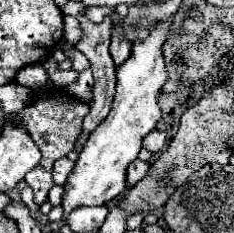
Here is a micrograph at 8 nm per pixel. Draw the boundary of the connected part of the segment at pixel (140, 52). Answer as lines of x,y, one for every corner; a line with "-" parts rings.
172,19
158,21
144,41
132,43
130,57
116,69
116,93
108,117
98,125
98,129
86,141
76,167
64,185
64,217
82,205
106,205
116,199
126,189
126,167
138,157
142,149
142,137
148,135
156,123
162,119
158,107
158,95
168,79
166,63
162,55
162,45
172,29

